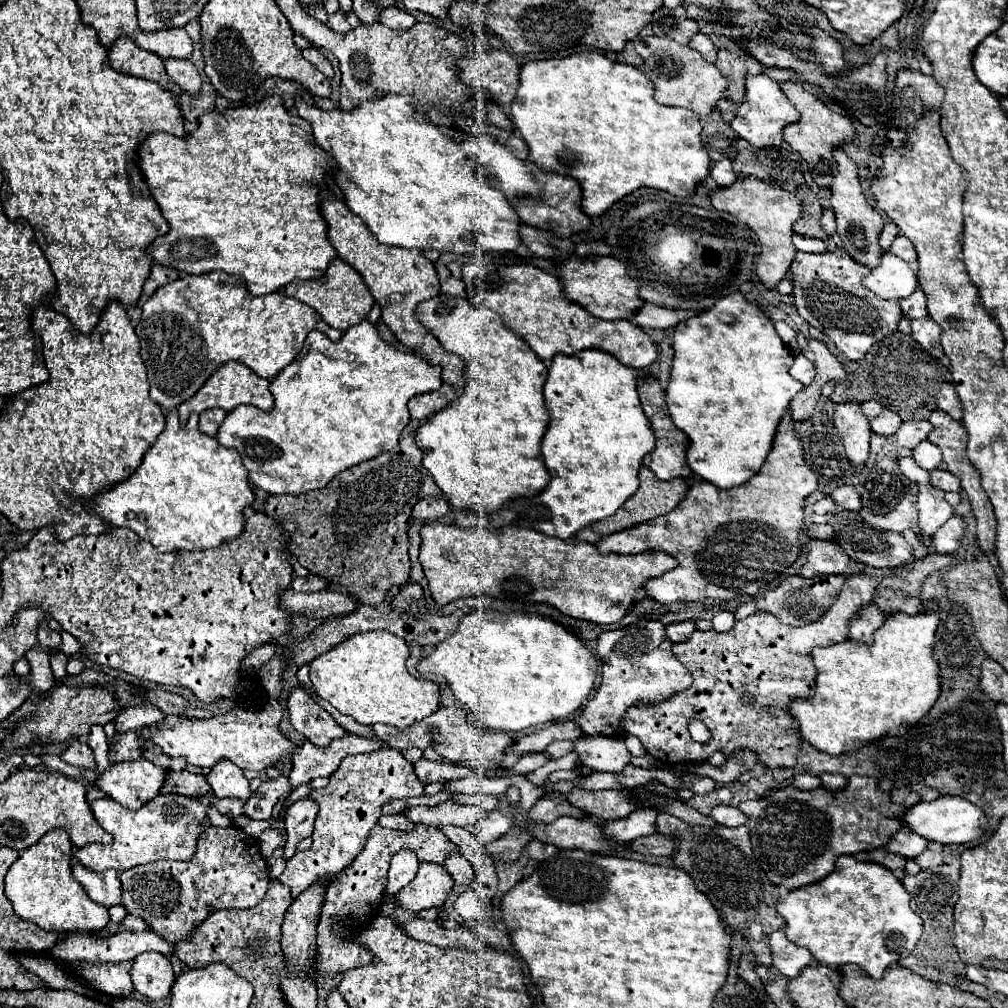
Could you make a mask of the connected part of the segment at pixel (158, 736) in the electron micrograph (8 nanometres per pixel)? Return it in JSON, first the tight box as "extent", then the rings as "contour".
{"extent":[139,698,297,770],"contour":[[[269,698],[267,706],[259,712],[249,712],[243,708],[233,708],[225,714],[213,714],[211,718],[193,718],[177,722],[169,728],[147,726],[139,730],[143,740],[151,740],[155,746],[163,750],[163,754],[171,758],[185,758],[187,764],[199,768],[213,768],[221,758],[231,760],[241,770],[265,770],[279,762],[289,752],[295,752],[297,746],[289,742],[279,730],[277,724],[281,720],[281,704],[275,698]]]}

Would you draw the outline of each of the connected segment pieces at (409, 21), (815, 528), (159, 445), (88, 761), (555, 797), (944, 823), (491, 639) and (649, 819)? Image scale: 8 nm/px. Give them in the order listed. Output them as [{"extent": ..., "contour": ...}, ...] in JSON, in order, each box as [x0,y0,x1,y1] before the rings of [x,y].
[{"extent":[381,8,417,30],"contour":[[[401,8],[383,10],[383,14],[381,14],[381,24],[389,26],[391,30],[409,30],[415,22],[417,22],[417,20],[415,20],[409,12],[405,12],[405,10],[401,10]]]},{"extent":[807,524,833,540],"contour":[[[811,524],[807,532],[811,538],[821,538],[821,540],[827,540],[833,536],[833,528],[827,524]]]},{"extent":[87,410,255,552],"contour":[[[171,410],[167,414],[165,430],[159,434],[157,442],[149,448],[137,472],[129,476],[125,482],[115,484],[111,490],[91,498],[87,502],[87,510],[97,512],[113,526],[131,528],[141,540],[151,542],[161,552],[175,552],[175,550],[217,548],[223,542],[237,538],[245,528],[243,510],[251,506],[253,500],[255,494],[251,490],[247,470],[243,468],[237,450],[221,446],[217,438],[211,438],[195,428],[181,426],[177,410]]]},{"extent":[61,742,97,772],"contour":[[[73,742],[65,754],[61,756],[63,762],[71,764],[71,766],[79,766],[79,768],[87,768],[87,770],[95,770],[97,772],[97,764],[93,758],[93,750],[85,744],[85,742]]]},{"extent":[529,794,585,824],"contour":[[[551,794],[545,798],[539,798],[535,802],[535,806],[529,810],[529,820],[533,824],[543,824],[543,822],[553,822],[559,816],[575,816],[575,818],[583,818],[585,814],[581,810],[575,810],[565,796],[561,794]]]},{"extent":[901,796,989,844],"contour":[[[941,796],[933,802],[919,802],[903,814],[901,822],[905,826],[911,826],[911,830],[915,830],[917,834],[923,834],[923,838],[939,842],[939,844],[973,842],[973,840],[981,838],[985,834],[985,830],[989,828],[985,812],[979,806],[975,806],[969,800],[959,798],[959,796]]]},{"extent":[417,608,597,732],"contour":[[[479,608],[465,614],[459,622],[459,628],[449,638],[439,642],[429,656],[419,660],[417,670],[421,674],[431,672],[445,676],[455,698],[473,712],[483,728],[519,732],[529,726],[557,722],[573,716],[593,688],[597,660],[577,636],[573,636],[561,624],[555,624],[551,618],[525,612],[489,612]]]},{"extent":[607,808,657,842],"contour":[[[651,808],[645,810],[635,810],[627,818],[619,822],[607,822],[607,834],[615,834],[619,842],[633,842],[639,836],[649,836],[655,834],[655,820],[657,812]]]}]

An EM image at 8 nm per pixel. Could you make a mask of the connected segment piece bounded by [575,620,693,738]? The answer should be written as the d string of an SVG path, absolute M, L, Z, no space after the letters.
M649 620L641 628L627 628L627 636L625 628L603 632L597 638L595 650L603 662L601 684L597 688L597 694L583 708L583 714L575 718L579 730L587 736L625 738L627 734L621 728L621 720L631 706L661 704L693 684L689 670L683 668L683 664L671 652L671 640L665 634L665 626L657 620Z

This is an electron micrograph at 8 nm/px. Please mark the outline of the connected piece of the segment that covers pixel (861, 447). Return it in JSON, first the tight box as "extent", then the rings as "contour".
{"extent":[833,402,871,470],"contour":[[[841,402],[835,404],[833,412],[833,424],[843,436],[845,452],[855,466],[855,470],[861,470],[865,466],[865,460],[869,458],[869,438],[871,428],[867,416],[861,412],[859,402]]]}

